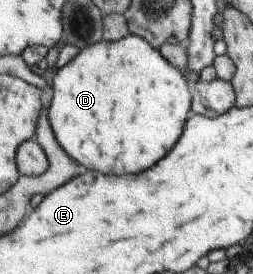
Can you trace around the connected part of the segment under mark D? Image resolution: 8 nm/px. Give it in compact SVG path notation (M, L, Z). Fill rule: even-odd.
M132 33L128 37L124 37L124 39L120 39L120 41L108 41L105 39L102 43L86 47L84 51L79 52L75 58L61 69L51 71L50 75L53 80L54 97L49 106L49 119L57 139L68 152L68 155L72 156L72 159L75 159L84 167L98 169L98 171L104 171L104 173L122 175L122 173L138 173L138 171L144 171L148 167L154 167L180 141L180 136L187 126L188 113L190 113L190 110L192 111L193 84L187 79L184 72L180 71L180 68L176 67L171 60L166 59L159 48L152 47L152 44L148 43L147 39L142 39L142 37Z

